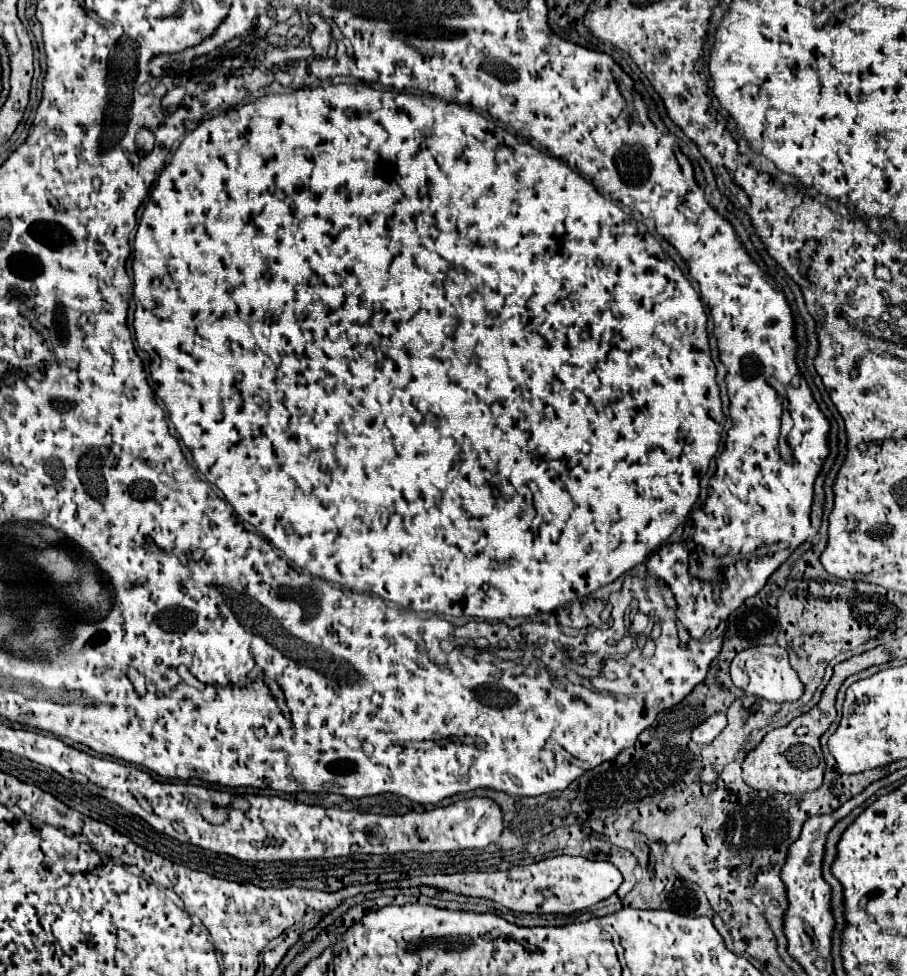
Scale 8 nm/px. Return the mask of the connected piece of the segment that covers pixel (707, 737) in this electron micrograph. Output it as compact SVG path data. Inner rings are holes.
M721 714L717 716L711 716L709 720L705 720L701 726L695 728L693 732L693 740L697 744L711 744L727 726L727 718L723 718Z

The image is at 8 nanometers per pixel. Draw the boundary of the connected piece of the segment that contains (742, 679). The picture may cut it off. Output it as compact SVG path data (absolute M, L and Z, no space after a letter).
M759 646L759 648L747 648L745 652L737 654L730 664L730 675L734 685L744 692L759 696L767 702L795 702L803 696L803 682L799 680L797 672L791 668L787 650L781 646Z

